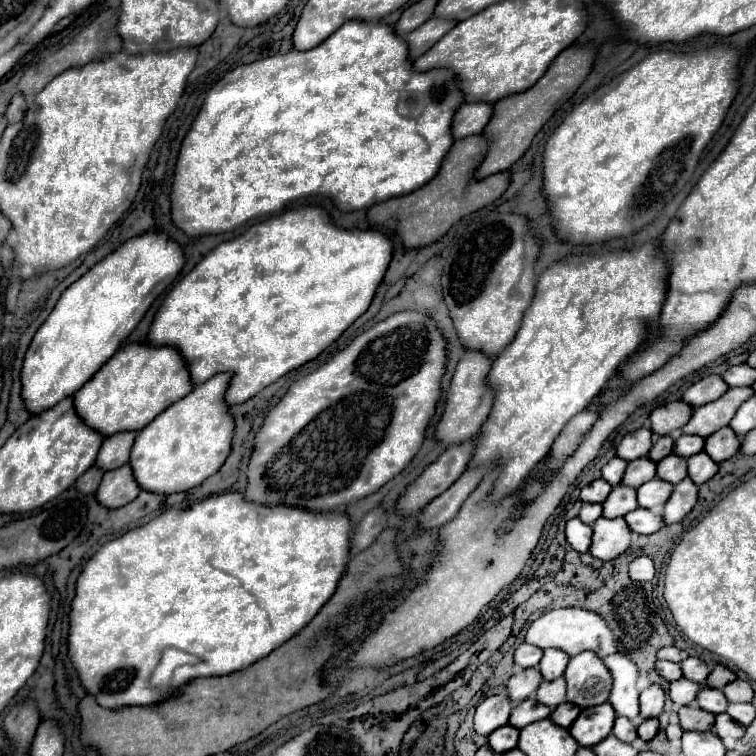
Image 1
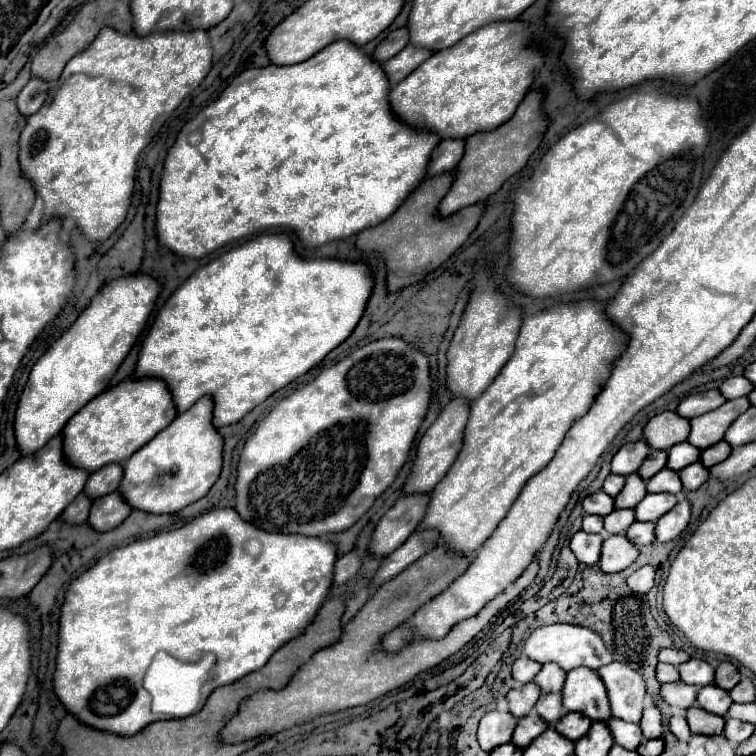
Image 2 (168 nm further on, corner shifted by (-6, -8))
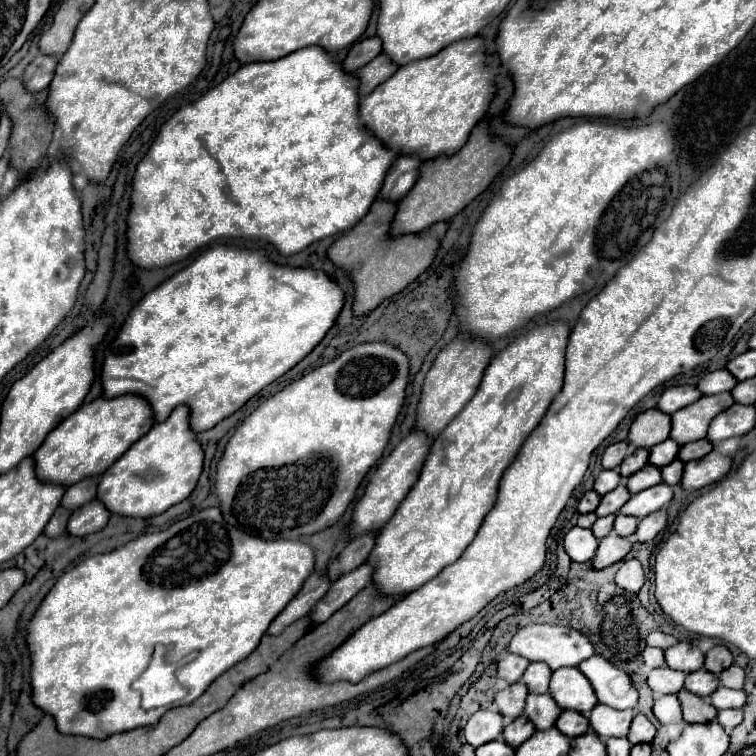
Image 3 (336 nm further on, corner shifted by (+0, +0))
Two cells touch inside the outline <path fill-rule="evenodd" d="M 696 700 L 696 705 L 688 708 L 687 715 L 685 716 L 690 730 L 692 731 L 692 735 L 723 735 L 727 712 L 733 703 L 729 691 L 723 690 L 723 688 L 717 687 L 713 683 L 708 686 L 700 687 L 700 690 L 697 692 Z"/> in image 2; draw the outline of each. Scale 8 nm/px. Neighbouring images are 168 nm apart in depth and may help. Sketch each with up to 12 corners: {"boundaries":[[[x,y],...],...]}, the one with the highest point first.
{"boundaries":[[[714,683],[700,687],[697,707],[725,718],[733,703]],[[688,708],[686,721],[693,734],[723,735],[726,718]]]}

